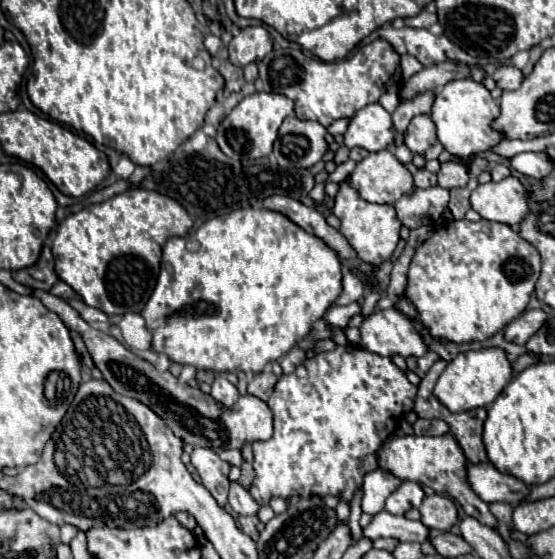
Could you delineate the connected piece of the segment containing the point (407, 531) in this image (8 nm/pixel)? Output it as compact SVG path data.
M379 512L373 516L371 524L363 528L363 534L371 540L395 538L399 542L419 542L429 540L429 528L421 520L407 520L405 516L395 516L389 512Z

